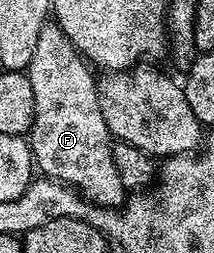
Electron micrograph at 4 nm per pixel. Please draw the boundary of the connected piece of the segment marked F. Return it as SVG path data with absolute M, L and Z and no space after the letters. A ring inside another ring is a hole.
M46 21L38 33L33 59L26 73L30 88L34 88L30 145L39 173L75 188L90 200L123 199L126 187L112 159L113 143L96 99L97 75L92 75L93 67L55 21Z

